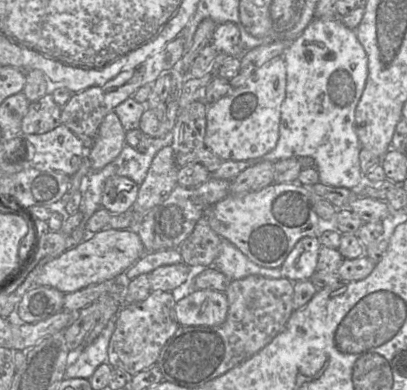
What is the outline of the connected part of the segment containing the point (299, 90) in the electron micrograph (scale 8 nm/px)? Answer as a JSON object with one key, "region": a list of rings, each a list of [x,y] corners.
{"region":[[[338,17],[314,19],[304,31],[291,41],[283,53],[286,64],[286,98],[281,106],[280,136],[276,147],[260,158],[245,161],[222,161],[211,177],[231,181],[246,168],[263,161],[312,157],[316,161],[320,183],[359,189],[365,182],[361,172],[359,155],[362,149],[356,133],[355,111],[368,77],[368,57],[359,42],[355,30],[347,28]]]}

